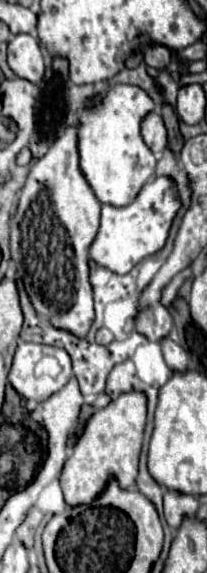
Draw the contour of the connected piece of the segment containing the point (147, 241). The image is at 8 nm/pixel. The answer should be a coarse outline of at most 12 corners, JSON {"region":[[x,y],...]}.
{"region":[[153,177],[125,207],[103,205],[91,259],[117,275],[165,247],[183,203]]}

